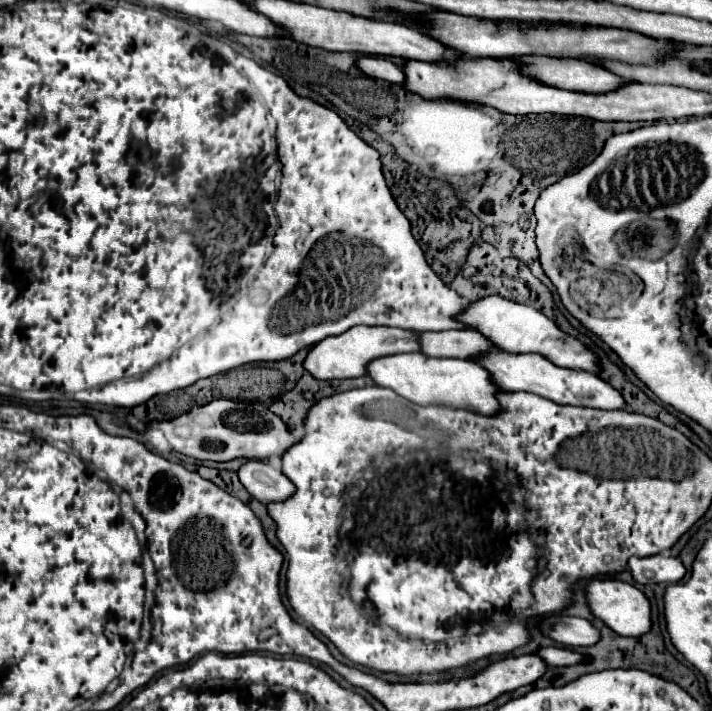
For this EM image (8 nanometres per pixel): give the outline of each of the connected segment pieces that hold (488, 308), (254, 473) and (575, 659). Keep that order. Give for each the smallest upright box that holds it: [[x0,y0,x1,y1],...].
[[456,295,600,373],[238,461,294,505],[538,647,584,665]]

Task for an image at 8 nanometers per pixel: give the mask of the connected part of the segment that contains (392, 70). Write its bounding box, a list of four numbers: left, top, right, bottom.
[358,57,404,85]

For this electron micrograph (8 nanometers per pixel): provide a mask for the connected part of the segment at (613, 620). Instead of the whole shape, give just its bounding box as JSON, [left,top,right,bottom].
[586,579,652,637]

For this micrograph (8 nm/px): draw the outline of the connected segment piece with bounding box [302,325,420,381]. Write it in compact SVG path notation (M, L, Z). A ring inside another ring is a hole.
M358 325L352 327L340 335L330 335L316 345L310 347L306 359L304 359L304 371L308 371L316 379L352 379L352 377L362 377L366 375L366 365L372 359L386 357L386 355L396 355L396 353L410 353L410 351L420 351L418 337L414 331L404 331L404 329L384 329L384 327L368 327L368 325Z

